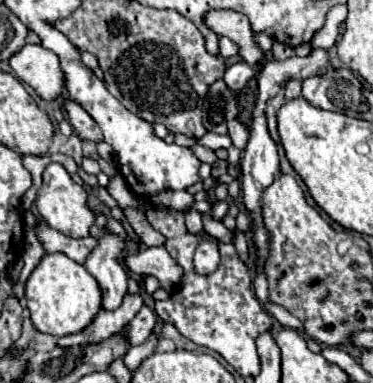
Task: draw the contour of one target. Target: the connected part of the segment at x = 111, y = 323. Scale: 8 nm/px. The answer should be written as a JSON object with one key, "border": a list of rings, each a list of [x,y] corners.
{"border":[[[126,292],[120,308],[116,308],[116,310],[100,308],[100,312],[94,316],[94,320],[82,332],[62,336],[58,340],[58,344],[60,346],[78,346],[78,344],[88,344],[88,342],[102,342],[104,338],[124,330],[130,324],[130,320],[138,314],[142,304],[144,304],[144,300],[140,294]]]}

